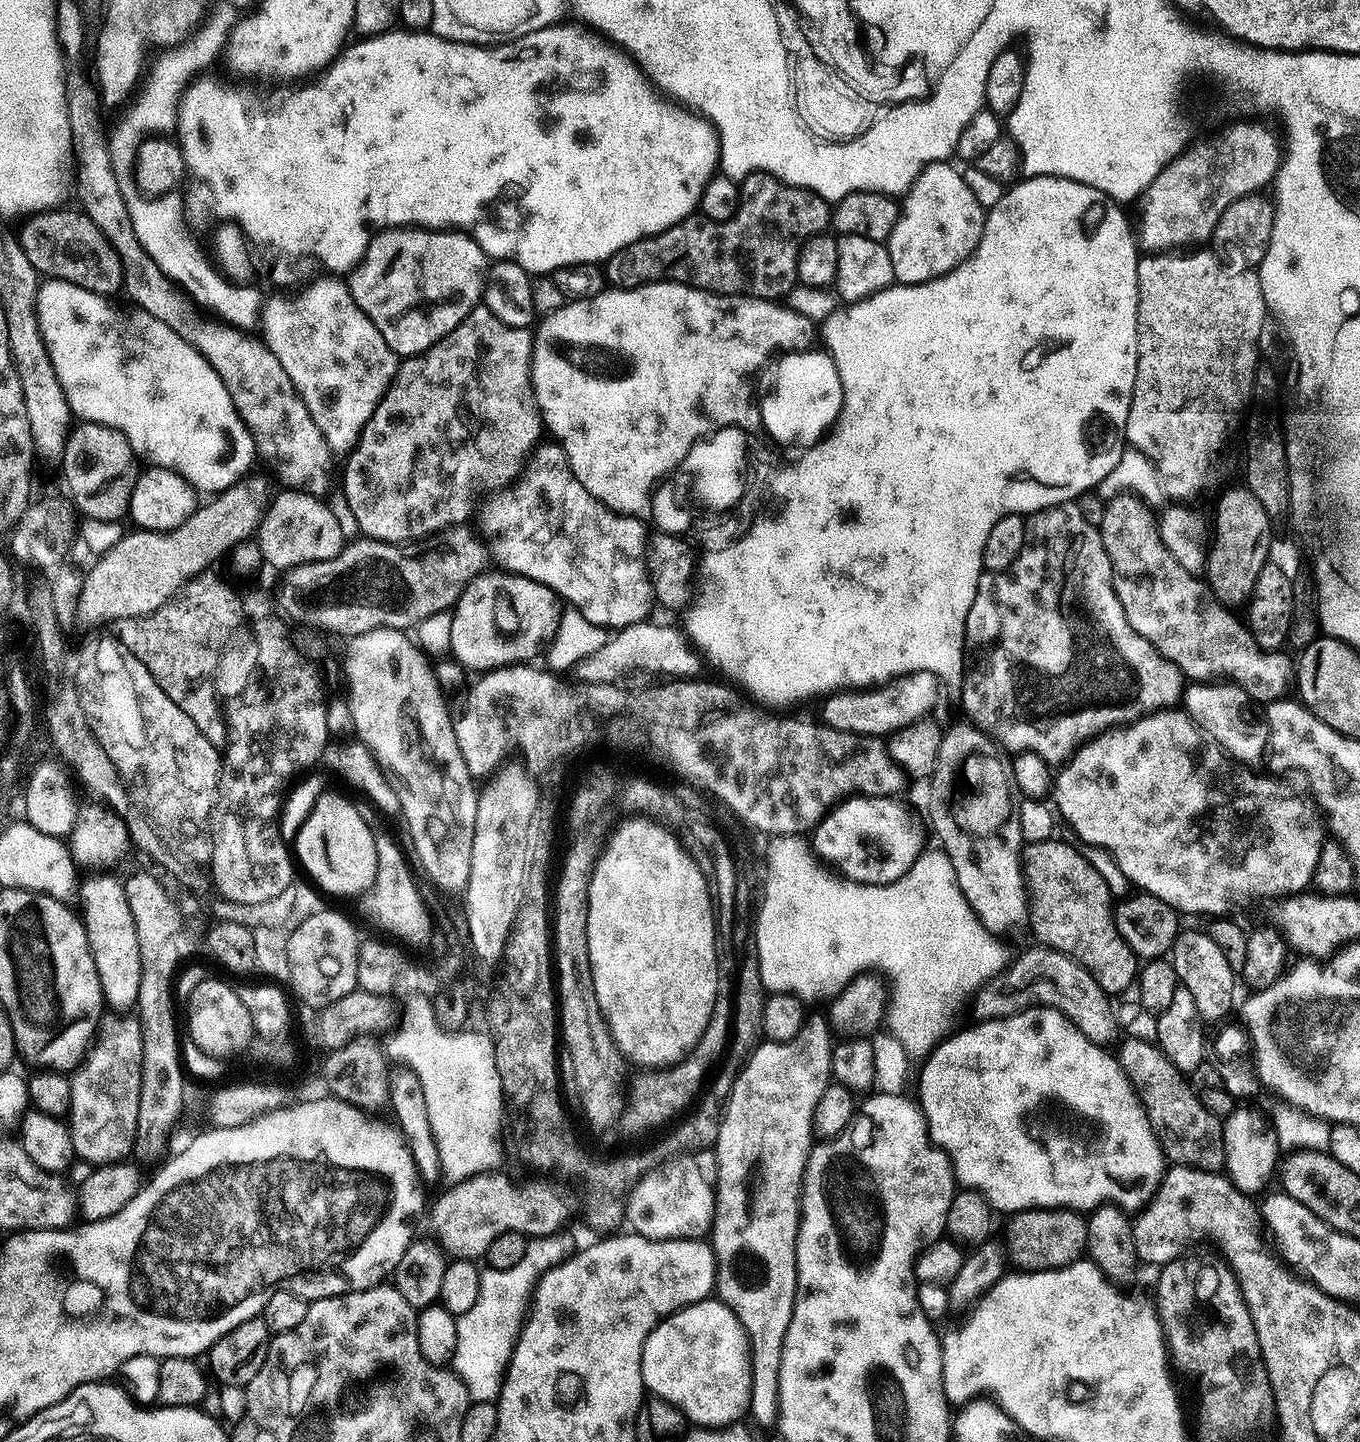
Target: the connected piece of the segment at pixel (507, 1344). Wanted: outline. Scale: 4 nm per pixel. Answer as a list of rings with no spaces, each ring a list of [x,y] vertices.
[[[566,1233],[533,1237],[528,1243],[525,1257],[510,1270],[494,1270],[487,1267],[481,1271],[478,1301],[466,1314],[456,1319],[457,1342],[452,1361],[453,1371],[467,1387],[469,1399],[473,1403],[495,1403],[499,1399],[503,1375],[508,1368],[516,1340],[520,1336],[520,1327],[537,1282],[554,1265],[567,1259],[575,1249],[573,1238]]]

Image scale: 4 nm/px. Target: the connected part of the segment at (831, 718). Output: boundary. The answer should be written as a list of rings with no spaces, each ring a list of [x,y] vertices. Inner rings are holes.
[[[911,672],[909,676],[897,676],[886,684],[833,692],[823,701],[825,704],[822,720],[834,730],[884,738],[910,726],[916,720],[925,719],[940,696],[939,687],[941,685],[933,672]]]

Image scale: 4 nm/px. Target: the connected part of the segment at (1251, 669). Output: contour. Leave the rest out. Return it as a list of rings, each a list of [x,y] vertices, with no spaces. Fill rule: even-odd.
[[[1127,494],[1116,496],[1107,501],[1102,514],[1100,537],[1102,546],[1106,546],[1106,554],[1112,567],[1112,585],[1118,594],[1118,602],[1122,602],[1122,610],[1126,610],[1126,618],[1158,654],[1162,654],[1180,673],[1192,682],[1206,682],[1211,678],[1227,678],[1246,690],[1248,699],[1253,702],[1261,700],[1264,706],[1279,700],[1294,680],[1294,664],[1287,660],[1280,650],[1263,650],[1248,631],[1245,621],[1235,616],[1233,609],[1221,604],[1207,583],[1197,573],[1186,570],[1186,566],[1178,566],[1174,562],[1174,554],[1166,550],[1162,542],[1154,512],[1149,505],[1137,496]]]

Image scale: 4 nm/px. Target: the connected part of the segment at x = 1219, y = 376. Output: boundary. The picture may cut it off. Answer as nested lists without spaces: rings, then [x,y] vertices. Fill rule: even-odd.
[[[1192,250],[1189,256],[1180,256],[1184,254],[1144,254],[1141,255],[1138,262],[1138,370],[1134,378],[1134,394],[1130,402],[1130,414],[1126,418],[1126,434],[1125,441],[1131,447],[1137,448],[1142,454],[1146,454],[1146,458],[1150,458],[1150,462],[1158,470],[1160,481],[1164,487],[1164,495],[1168,498],[1188,498],[1184,496],[1196,496],[1199,492],[1204,492],[1207,488],[1212,488],[1220,480],[1220,471],[1224,468],[1224,463],[1228,460],[1228,451],[1231,450],[1232,435],[1237,435],[1238,429],[1241,427],[1242,421],[1246,416],[1246,409],[1249,407],[1252,400],[1252,383],[1254,382],[1254,374],[1256,373],[1256,365],[1258,357],[1256,355],[1260,352],[1260,335],[1264,332],[1264,316],[1266,320],[1266,309],[1264,306],[1264,299],[1262,298],[1262,286],[1260,285],[1259,275],[1252,270],[1244,270],[1248,272],[1227,272],[1226,269],[1220,265],[1220,260],[1212,252],[1200,252],[1204,250]]]

